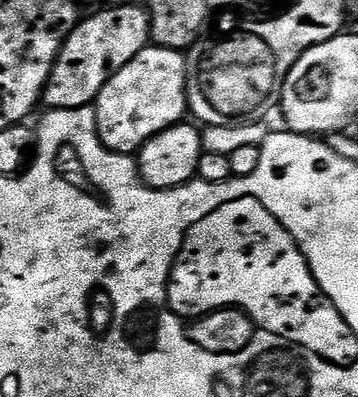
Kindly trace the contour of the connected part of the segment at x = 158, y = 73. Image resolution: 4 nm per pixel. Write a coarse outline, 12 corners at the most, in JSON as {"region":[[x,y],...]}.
{"region":[[147,45],[92,106],[107,149],[134,155],[188,115],[188,59]]}

